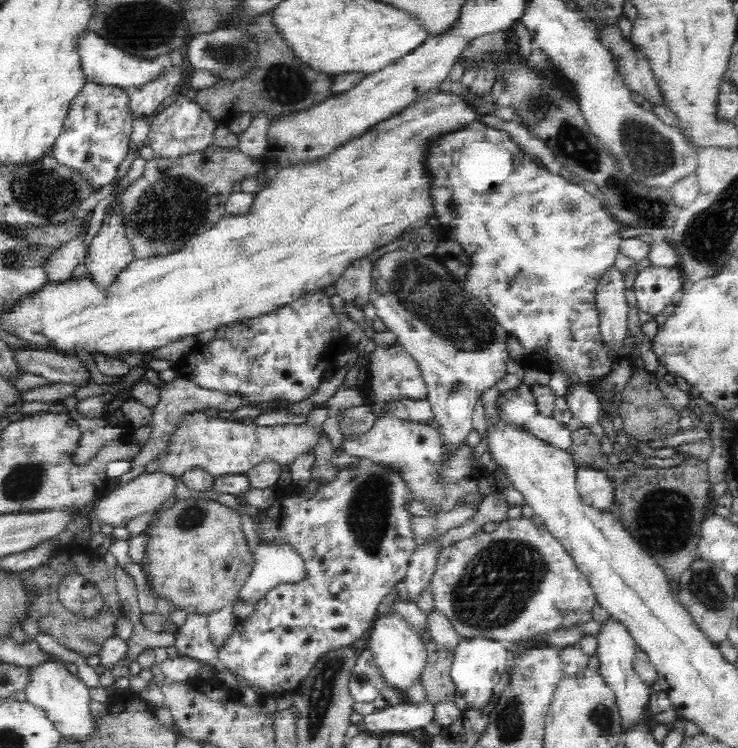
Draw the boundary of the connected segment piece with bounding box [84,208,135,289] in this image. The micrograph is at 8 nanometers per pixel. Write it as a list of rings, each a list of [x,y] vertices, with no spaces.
[[[119,208],[112,213],[106,213],[97,235],[91,240],[85,258],[85,267],[92,283],[100,289],[107,289],[120,276],[121,272],[135,259],[131,242],[126,236]]]

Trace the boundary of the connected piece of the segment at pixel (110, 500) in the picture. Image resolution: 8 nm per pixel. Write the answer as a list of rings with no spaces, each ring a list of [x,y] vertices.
[[[151,468],[150,471],[142,473],[124,484],[118,486],[105,497],[98,499],[93,506],[91,520],[98,520],[100,524],[110,525],[111,527],[124,527],[132,518],[140,514],[154,511],[174,494],[176,488],[176,478],[167,475],[160,470]]]

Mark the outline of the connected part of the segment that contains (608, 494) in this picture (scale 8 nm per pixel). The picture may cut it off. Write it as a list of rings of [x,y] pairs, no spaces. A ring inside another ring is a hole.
[[[576,466],[576,488],[585,505],[608,512],[613,506],[614,489],[605,472],[591,466]]]

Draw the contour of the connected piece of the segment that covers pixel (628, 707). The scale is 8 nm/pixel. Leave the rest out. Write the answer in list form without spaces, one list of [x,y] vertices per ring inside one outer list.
[[[608,616],[608,620],[601,623],[599,633],[597,634],[597,656],[599,663],[598,673],[604,679],[604,682],[615,692],[615,699],[623,721],[623,732],[640,718],[643,720],[653,720],[649,711],[649,696],[651,687],[642,682],[640,677],[636,676],[633,667],[633,659],[638,648],[636,641],[632,638],[631,632],[615,618]]]

